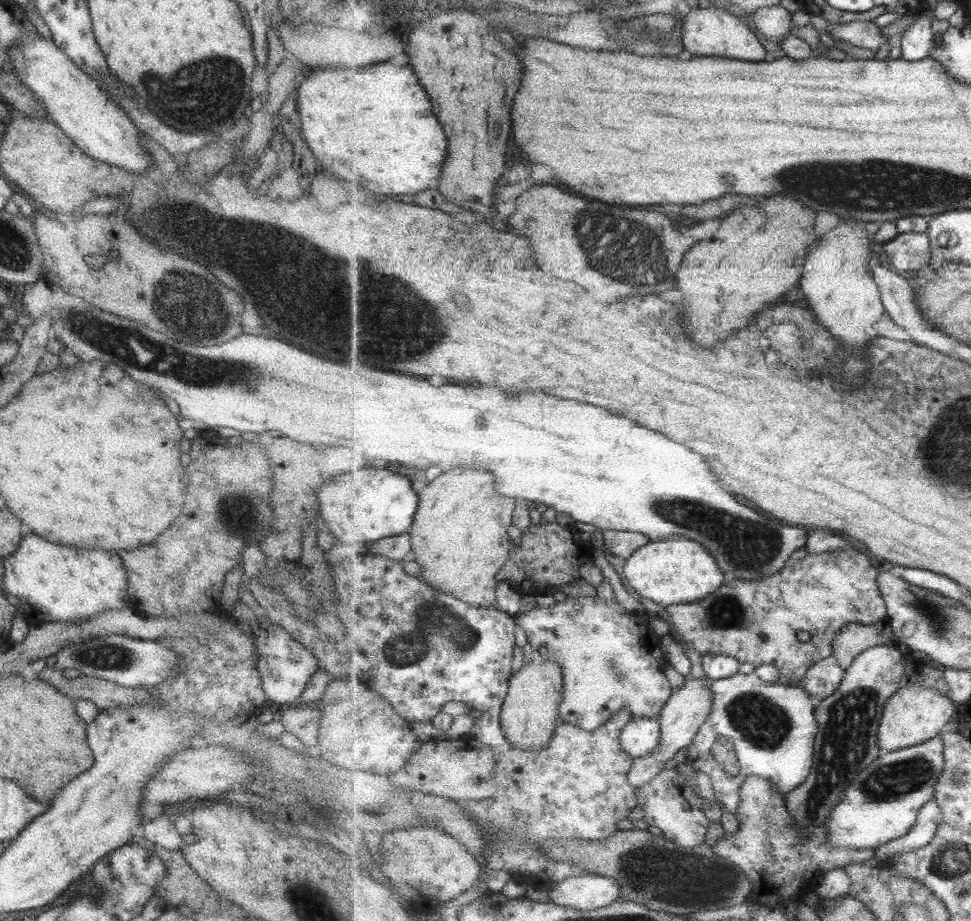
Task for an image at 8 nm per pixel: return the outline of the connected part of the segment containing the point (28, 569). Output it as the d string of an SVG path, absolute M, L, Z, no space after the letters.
M28 534L22 538L18 550L2 560L6 592L21 604L30 602L36 610L25 613L36 616L40 622L82 622L107 610L130 607L126 568L114 552L58 546L38 534Z

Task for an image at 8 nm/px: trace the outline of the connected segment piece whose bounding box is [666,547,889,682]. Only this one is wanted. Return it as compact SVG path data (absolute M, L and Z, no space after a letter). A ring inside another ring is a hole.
M807 547L802 548L798 551L798 554L794 554L792 560L788 562L788 568L780 574L776 574L774 578L763 578L760 582L753 580L750 582L742 582L740 578L735 578L730 581L730 584L724 585L716 593L712 593L709 597L702 599L696 603L673 605L666 608L667 612L670 614L670 619L673 620L674 628L678 633L680 640L683 640L684 643L697 651L700 651L702 654L706 653L722 653L729 654L735 657L738 657L742 663L750 662L759 666L773 664L778 666L783 672L785 680L788 678L801 679L802 682L806 681L807 674L809 670L813 668L814 665L817 665L821 660L827 659L835 654L835 641L843 633L843 630L850 624L862 624L862 625L873 625L884 621L889 616L889 607L887 606L887 601L885 600L885 595L881 591L881 583L879 582L879 574L882 572L882 568L878 568L880 562L872 561L870 556L862 553L862 549L856 547L850 550L838 550L825 552L824 554L810 554ZM800 632L810 632L812 638L810 641L802 642L798 638Z

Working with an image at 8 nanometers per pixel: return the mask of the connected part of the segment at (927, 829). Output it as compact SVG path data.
M933 799L921 811L921 817L917 825L914 826L912 833L905 838L878 847L877 857L884 863L890 862L894 860L896 855L914 852L933 845L944 821L945 811L940 806L940 802L937 799Z

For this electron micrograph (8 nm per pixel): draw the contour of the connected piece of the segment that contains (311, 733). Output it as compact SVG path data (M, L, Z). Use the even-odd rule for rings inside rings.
M301 703L297 708L284 711L280 720L285 731L295 734L306 746L316 746L319 740L319 724L322 705L319 703Z

